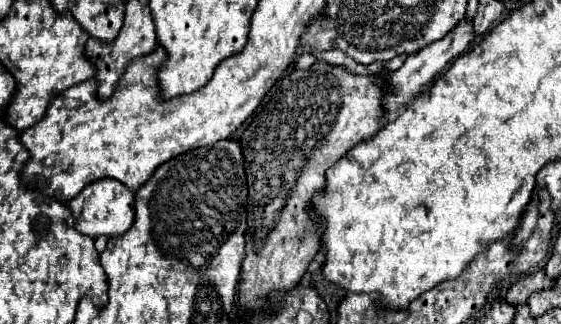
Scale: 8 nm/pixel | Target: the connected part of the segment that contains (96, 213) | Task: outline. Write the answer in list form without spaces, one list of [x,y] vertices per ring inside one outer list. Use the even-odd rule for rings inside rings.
[[[101,178],[93,184],[85,186],[85,190],[81,190],[81,194],[77,194],[77,198],[71,198],[67,204],[77,220],[77,230],[81,234],[89,234],[93,238],[97,238],[101,234],[105,234],[105,236],[123,234],[131,228],[133,218],[135,218],[133,192],[113,178]]]

